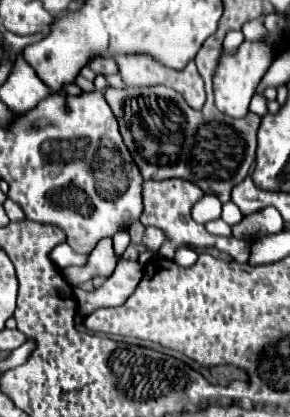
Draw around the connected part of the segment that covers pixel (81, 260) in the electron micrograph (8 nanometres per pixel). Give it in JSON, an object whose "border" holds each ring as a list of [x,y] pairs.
{"border":[[[60,244],[52,250],[50,260],[62,270],[62,268],[68,268],[68,266],[84,266],[88,262],[88,254],[86,256],[76,254],[68,244]]]}

